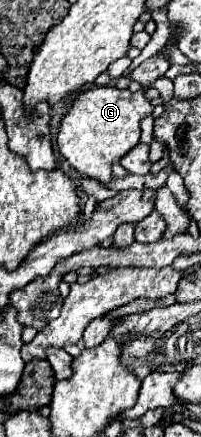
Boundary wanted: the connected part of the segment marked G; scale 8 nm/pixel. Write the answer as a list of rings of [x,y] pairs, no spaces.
[[[171,33],[167,45],[159,53],[155,53],[153,57],[149,57],[147,61],[143,61],[139,67],[135,67],[131,71],[131,79],[139,81],[143,89],[131,93],[129,89],[121,91],[111,85],[105,85],[105,87],[95,85],[87,91],[81,91],[79,97],[73,101],[73,107],[67,111],[67,115],[61,121],[61,129],[57,135],[57,147],[59,147],[61,155],[81,175],[93,177],[101,185],[107,185],[109,181],[113,181],[111,165],[117,163],[121,157],[125,157],[139,143],[141,121],[147,115],[151,115],[151,111],[153,111],[153,105],[145,97],[145,91],[149,89],[149,83],[163,77],[165,71],[171,67],[171,61],[165,55],[165,49],[169,45],[175,45],[175,39],[177,39],[177,35]]]

